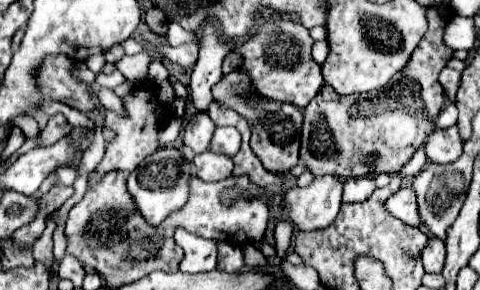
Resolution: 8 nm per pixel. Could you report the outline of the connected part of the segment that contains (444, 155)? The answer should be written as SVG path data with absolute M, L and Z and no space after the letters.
M449 127L449 129L437 129L429 137L425 145L425 155L431 163L447 165L461 155L461 149L463 149L463 139L459 137L457 127Z

